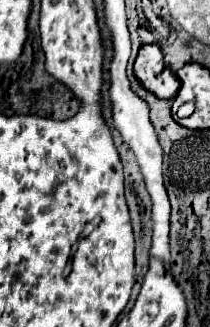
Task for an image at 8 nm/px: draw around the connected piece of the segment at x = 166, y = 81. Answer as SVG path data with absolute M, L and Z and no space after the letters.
M145 44L135 60L135 74L139 82L157 98L171 100L179 90L179 78L163 60L163 52L155 44Z

